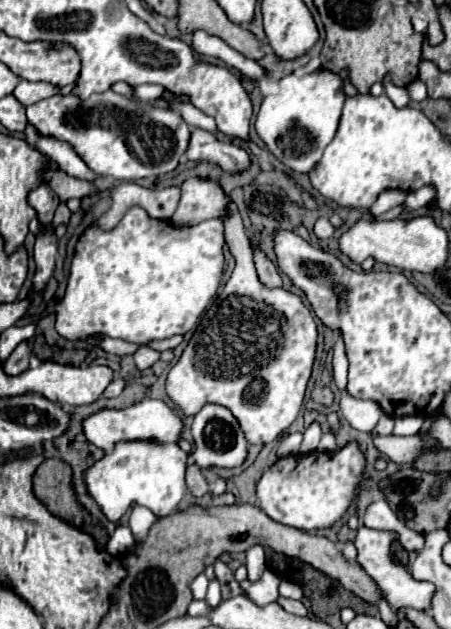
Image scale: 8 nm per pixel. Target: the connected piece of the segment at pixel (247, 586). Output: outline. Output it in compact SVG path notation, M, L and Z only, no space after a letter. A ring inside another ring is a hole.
M266 569L260 581L250 583L246 579L246 581L240 583L240 587L244 589L246 597L250 597L256 605L268 605L268 603L278 599L278 583L280 583L278 575L274 571L270 571L270 569Z

